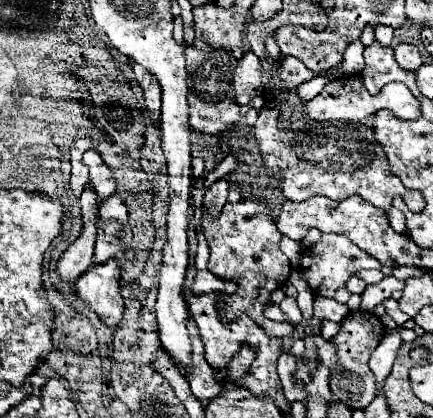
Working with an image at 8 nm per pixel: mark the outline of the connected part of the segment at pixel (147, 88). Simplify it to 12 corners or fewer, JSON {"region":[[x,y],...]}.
{"region":[[134,64],[136,82],[142,86],[147,114],[159,115],[160,84],[148,70]]}

